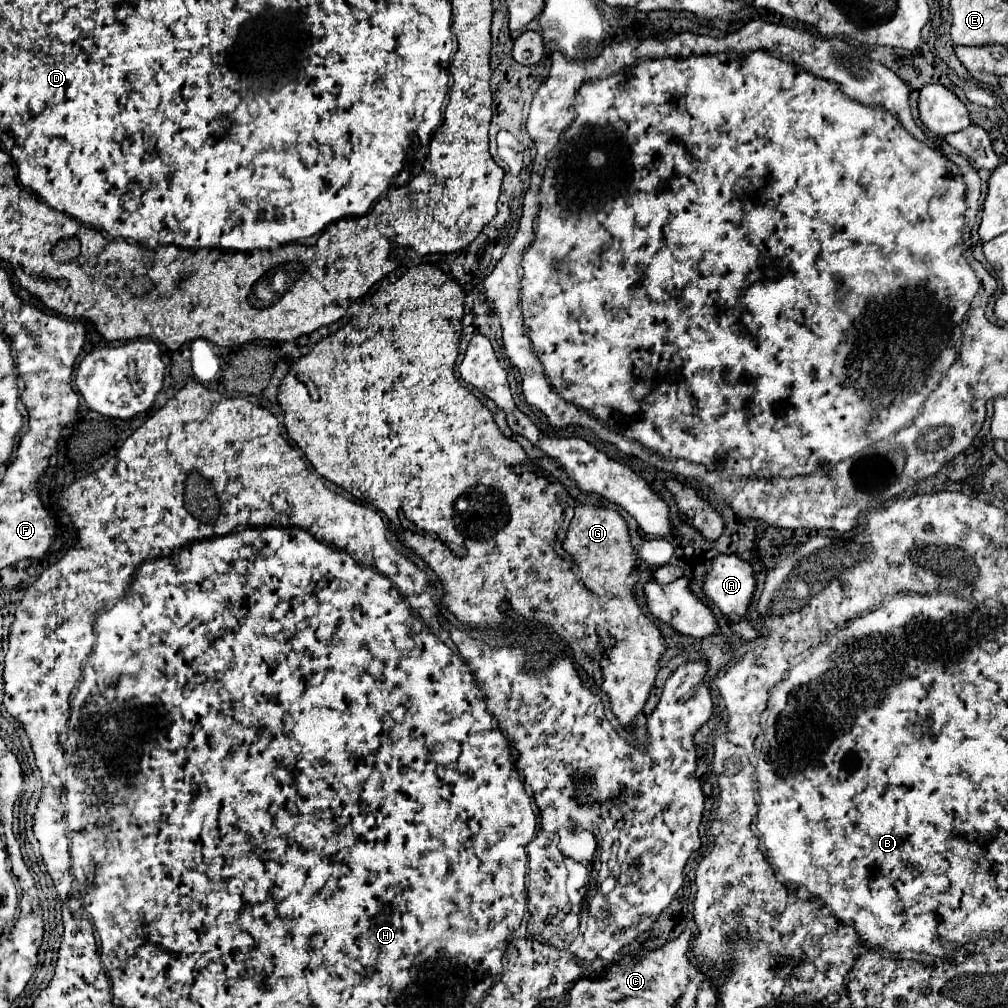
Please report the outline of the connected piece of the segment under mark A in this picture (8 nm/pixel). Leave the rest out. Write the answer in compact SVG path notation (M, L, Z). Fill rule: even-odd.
M720 555L714 559L704 579L706 595L722 609L724 615L746 615L756 587L756 573L750 563L736 555Z

